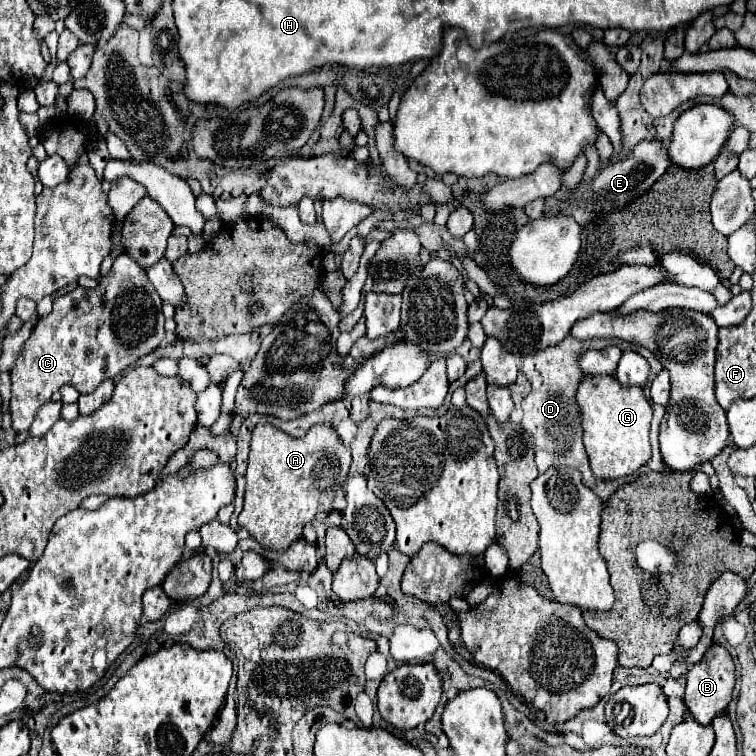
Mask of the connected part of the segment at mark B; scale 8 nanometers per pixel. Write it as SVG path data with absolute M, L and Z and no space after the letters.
M709 646L703 660L691 666L687 672L687 688L683 698L685 706L701 726L709 726L715 716L727 712L733 686L735 686L735 666L731 654L723 646Z

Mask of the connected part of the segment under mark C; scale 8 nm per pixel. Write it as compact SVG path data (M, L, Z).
M121 254L113 260L113 268L107 276L99 278L97 288L87 290L77 286L73 292L55 298L53 310L49 316L39 318L33 334L23 344L21 354L17 362L11 368L11 418L13 418L13 430L17 434L27 432L31 428L31 422L35 420L35 410L43 406L43 402L49 402L49 398L65 384L73 386L77 392L87 394L95 390L103 380L117 378L125 368L133 366L141 356L147 356L153 352L159 342L163 340L163 302L155 288L151 286L151 280L147 278L145 270L127 254Z

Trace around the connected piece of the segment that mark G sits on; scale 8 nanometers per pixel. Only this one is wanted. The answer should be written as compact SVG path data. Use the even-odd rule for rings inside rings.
M585 376L583 382L579 384L577 390L577 404L581 406L583 412L583 442L585 450L589 456L591 470L595 478L601 480L617 480L623 476L635 474L641 466L645 466L651 458L651 442L649 442L649 432L651 432L651 418L653 418L653 408L647 402L645 394L641 388L625 388L617 382L617 378L609 376Z

